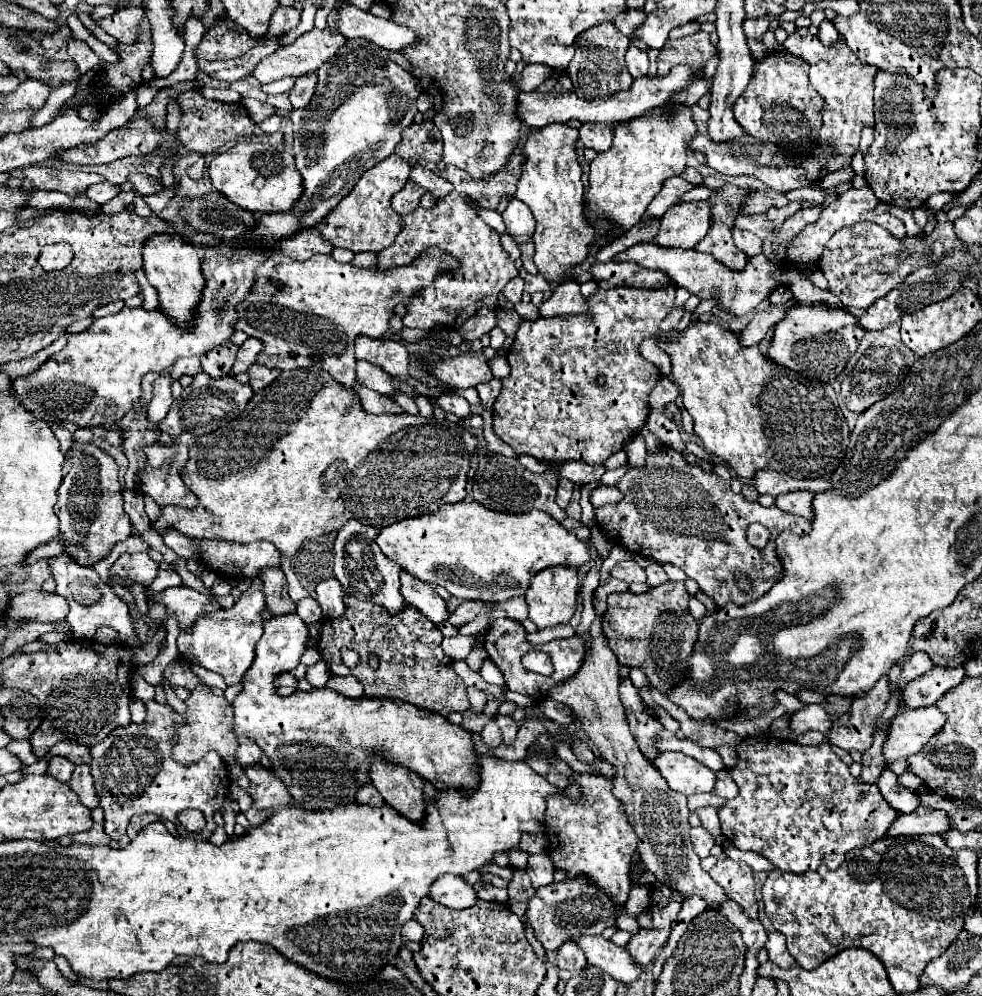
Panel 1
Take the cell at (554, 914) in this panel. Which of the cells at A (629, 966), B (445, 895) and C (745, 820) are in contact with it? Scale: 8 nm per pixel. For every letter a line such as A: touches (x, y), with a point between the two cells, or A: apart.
A: touches (587, 935)
B: apart
C: apart

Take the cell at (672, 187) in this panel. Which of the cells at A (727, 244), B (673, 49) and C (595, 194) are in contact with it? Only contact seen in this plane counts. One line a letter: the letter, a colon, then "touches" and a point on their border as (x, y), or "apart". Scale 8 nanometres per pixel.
A: apart
B: apart
C: touches (656, 195)

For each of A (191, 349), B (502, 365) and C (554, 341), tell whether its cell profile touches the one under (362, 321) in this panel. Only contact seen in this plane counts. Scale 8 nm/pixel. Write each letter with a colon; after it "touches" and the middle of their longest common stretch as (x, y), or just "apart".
A: touches (249, 291)
B: apart
C: apart

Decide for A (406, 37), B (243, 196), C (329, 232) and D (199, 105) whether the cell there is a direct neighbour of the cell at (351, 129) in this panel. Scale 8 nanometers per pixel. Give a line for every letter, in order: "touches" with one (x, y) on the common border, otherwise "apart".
A: touches (369, 40)
B: touches (298, 197)
C: touches (354, 185)
D: apart

